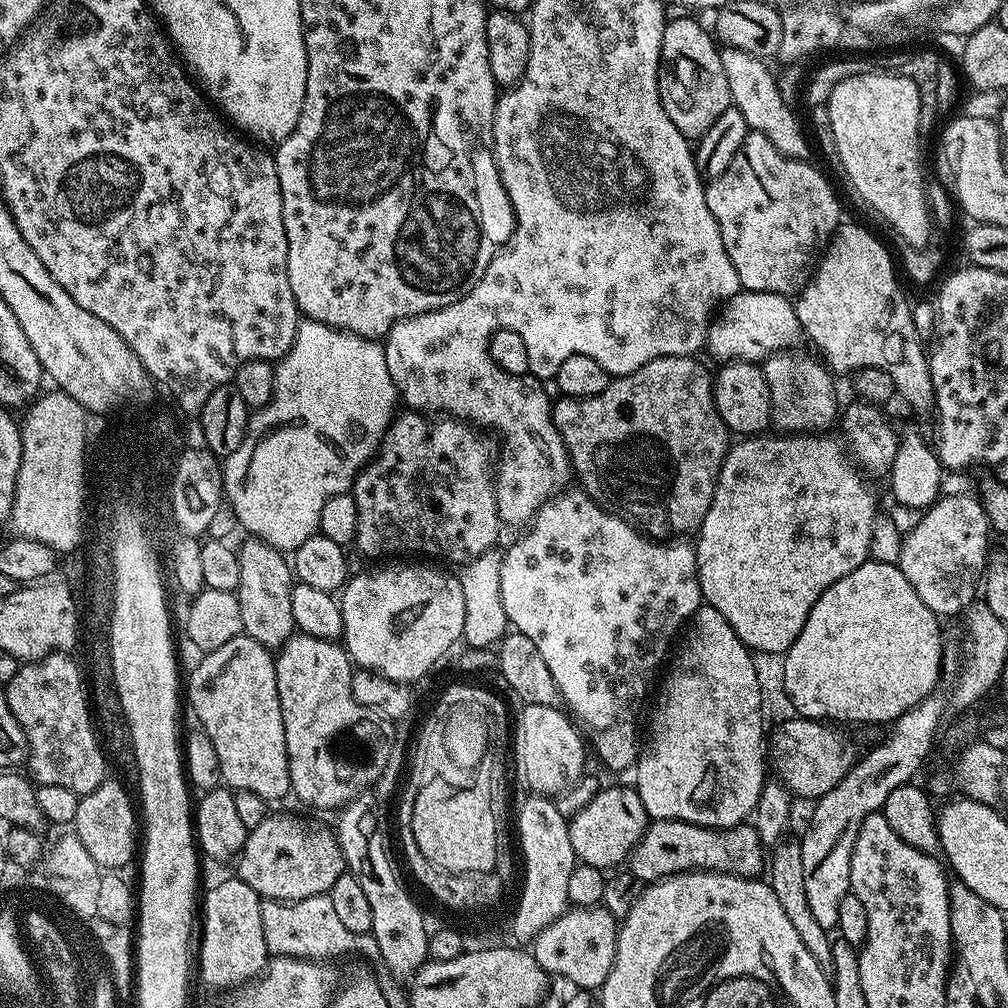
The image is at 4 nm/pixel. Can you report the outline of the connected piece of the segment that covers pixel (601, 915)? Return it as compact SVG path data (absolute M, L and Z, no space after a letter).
M604 906L595 908L569 907L542 934L538 934L530 945L532 957L542 966L549 977L561 976L580 990L603 988L616 957L617 917L612 917Z

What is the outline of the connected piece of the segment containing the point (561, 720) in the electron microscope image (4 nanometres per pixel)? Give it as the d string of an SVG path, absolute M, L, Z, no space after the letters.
M524 704L521 707L521 712L516 716L516 724L515 724L515 716L514 716L514 732L516 728L516 772L520 776L524 776L524 780L529 784L531 791L533 793L547 796L549 798L555 798L560 795L560 793L565 792L568 787L574 783L578 777L585 775L586 768L584 768L584 748L586 752L586 740L582 735L581 729L577 727L574 723L573 717L569 715L567 711L561 710L559 707L551 708L550 706L538 706L537 704Z

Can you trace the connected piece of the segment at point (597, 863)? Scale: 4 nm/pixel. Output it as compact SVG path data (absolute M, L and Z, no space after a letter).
M601 787L599 794L578 814L568 820L570 846L574 846L577 861L589 864L601 870L609 870L615 864L623 865L634 846L648 829L650 817L646 806L642 806L642 798L635 787L608 788Z

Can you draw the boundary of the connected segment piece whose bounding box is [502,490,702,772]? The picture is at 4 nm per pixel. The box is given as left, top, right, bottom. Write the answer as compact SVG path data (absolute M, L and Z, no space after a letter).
M565 490L558 492L552 499L545 502L531 517L530 523L532 525L509 546L508 553L506 551L503 553L502 606L506 610L506 618L509 625L515 631L526 634L526 638L530 638L530 642L534 642L534 646L538 646L538 651L542 653L542 659L545 660L546 667L550 670L550 675L554 677L554 686L558 686L563 707L575 717L579 727L586 733L586 740L590 745L591 751L592 748L596 751L597 758L610 771L624 772L627 768L629 771L638 759L636 731L639 728L641 731L642 728L640 711L644 708L644 699L647 698L648 691L650 691L649 696L653 691L654 685L658 680L658 673L661 671L678 633L691 621L692 616L700 609L702 603L700 583L698 582L698 566L696 565L696 550L684 538L672 538L667 542L651 539L645 536L644 533L639 532L637 528L630 527L622 518L610 514L605 508L595 504L583 490L575 491Z

